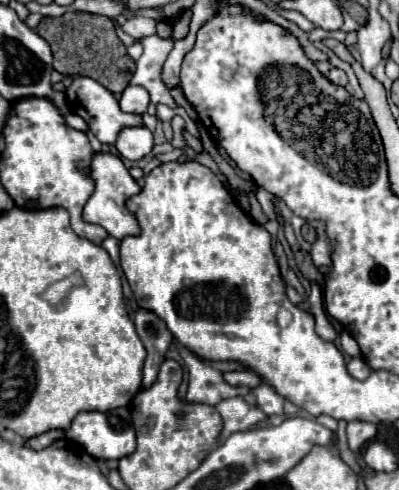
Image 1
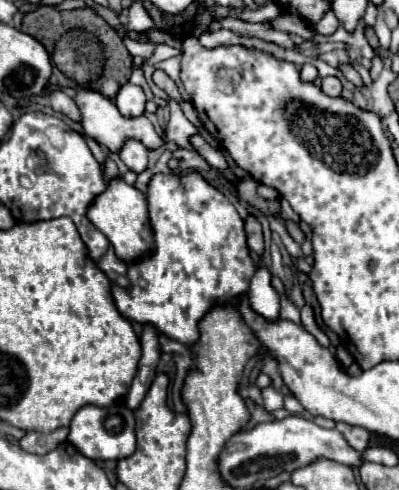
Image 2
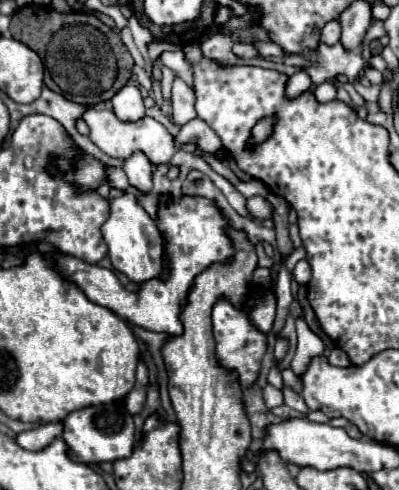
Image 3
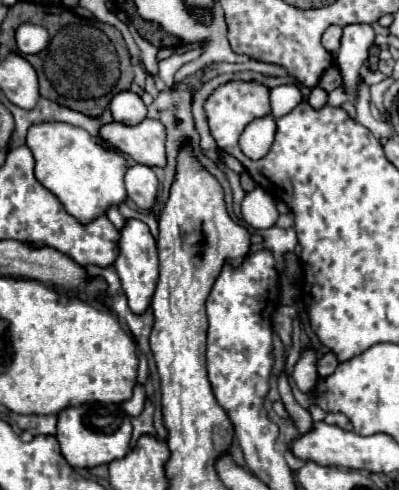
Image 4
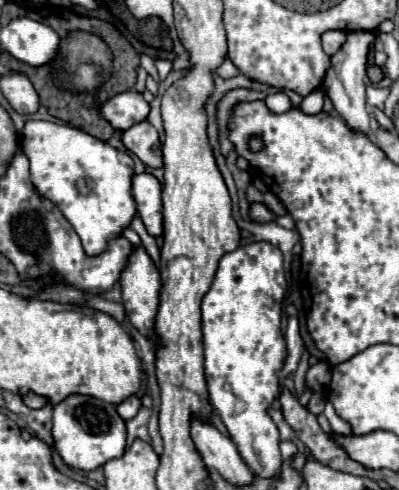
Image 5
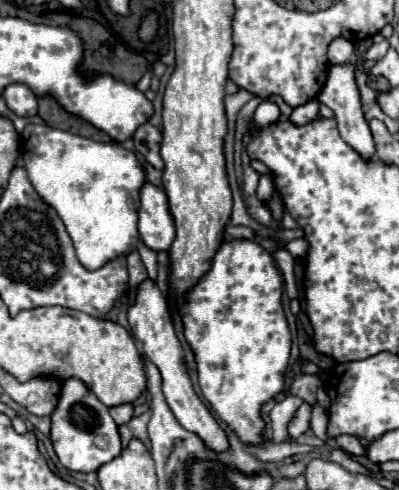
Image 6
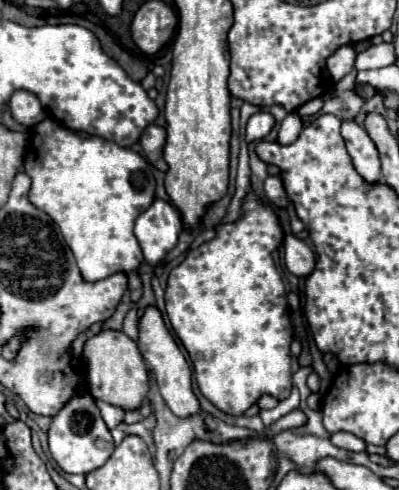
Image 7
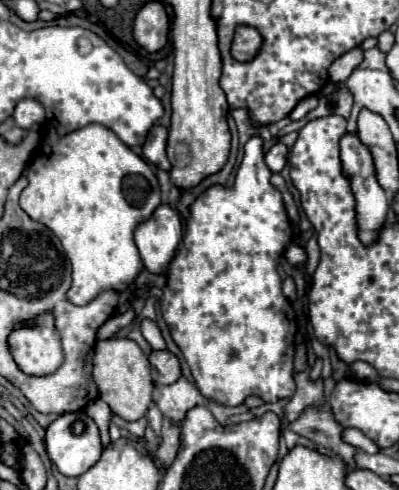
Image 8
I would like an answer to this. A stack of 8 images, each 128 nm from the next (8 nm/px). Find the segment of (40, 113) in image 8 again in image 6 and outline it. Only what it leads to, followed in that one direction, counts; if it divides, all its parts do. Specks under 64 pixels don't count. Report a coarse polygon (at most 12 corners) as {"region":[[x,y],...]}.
{"region":[[24,84],[4,90],[8,108],[18,116],[36,116],[38,100]]}

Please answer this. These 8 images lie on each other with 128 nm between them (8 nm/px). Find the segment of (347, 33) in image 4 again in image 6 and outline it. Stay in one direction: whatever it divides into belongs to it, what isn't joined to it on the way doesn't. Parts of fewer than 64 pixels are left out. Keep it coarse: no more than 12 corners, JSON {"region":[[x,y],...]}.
{"region":[[330,66],[318,102],[334,110],[340,136],[376,158],[354,66]]}

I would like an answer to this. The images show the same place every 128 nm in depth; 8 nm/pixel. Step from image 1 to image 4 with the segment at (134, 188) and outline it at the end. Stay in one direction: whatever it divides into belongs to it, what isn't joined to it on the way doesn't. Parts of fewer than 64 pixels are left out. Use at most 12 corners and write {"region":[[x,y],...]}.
{"region":[[126,220],[114,268],[134,314],[144,314],[158,282],[148,226]]}

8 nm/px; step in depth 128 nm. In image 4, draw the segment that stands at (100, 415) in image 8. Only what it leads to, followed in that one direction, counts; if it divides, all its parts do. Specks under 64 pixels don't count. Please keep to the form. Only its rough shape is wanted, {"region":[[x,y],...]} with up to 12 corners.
{"region":[[142,386],[134,388],[134,396],[122,408],[128,416],[138,416],[146,400]]}

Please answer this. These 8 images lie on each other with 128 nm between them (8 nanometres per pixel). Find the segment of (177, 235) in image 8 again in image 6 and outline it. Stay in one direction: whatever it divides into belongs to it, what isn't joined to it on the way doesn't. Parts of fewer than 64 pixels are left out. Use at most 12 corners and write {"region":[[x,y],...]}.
{"region":[[144,184],[138,232],[168,252],[176,230],[164,190]]}

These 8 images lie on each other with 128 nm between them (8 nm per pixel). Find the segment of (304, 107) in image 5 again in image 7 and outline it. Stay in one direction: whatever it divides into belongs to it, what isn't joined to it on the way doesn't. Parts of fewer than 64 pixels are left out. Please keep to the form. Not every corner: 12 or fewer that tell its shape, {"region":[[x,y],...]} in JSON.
{"region":[[290,112],[280,124],[278,144],[292,144],[302,130],[302,120]]}

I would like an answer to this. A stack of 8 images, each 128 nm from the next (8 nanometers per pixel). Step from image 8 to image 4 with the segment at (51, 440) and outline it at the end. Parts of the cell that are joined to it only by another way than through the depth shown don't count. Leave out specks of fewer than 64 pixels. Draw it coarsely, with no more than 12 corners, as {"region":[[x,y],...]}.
{"region":[[118,404],[58,412],[72,468],[124,458],[132,424]]}

